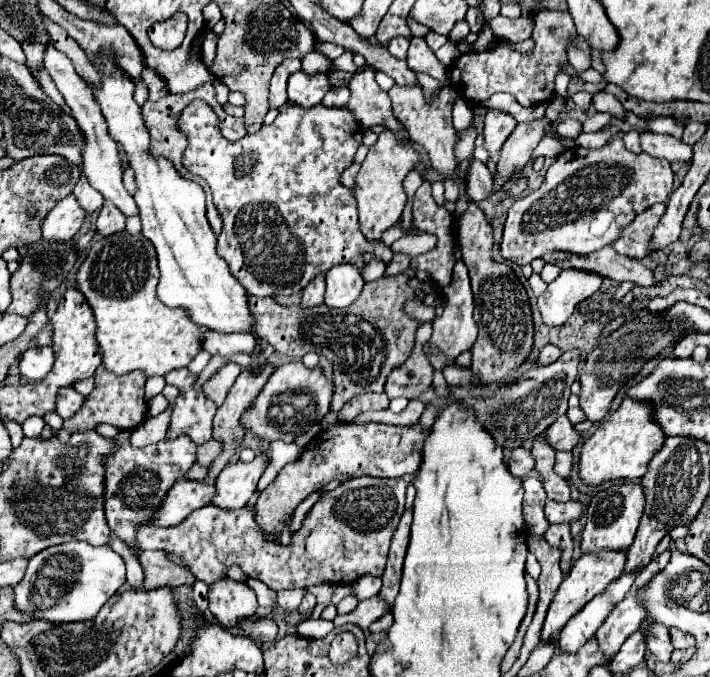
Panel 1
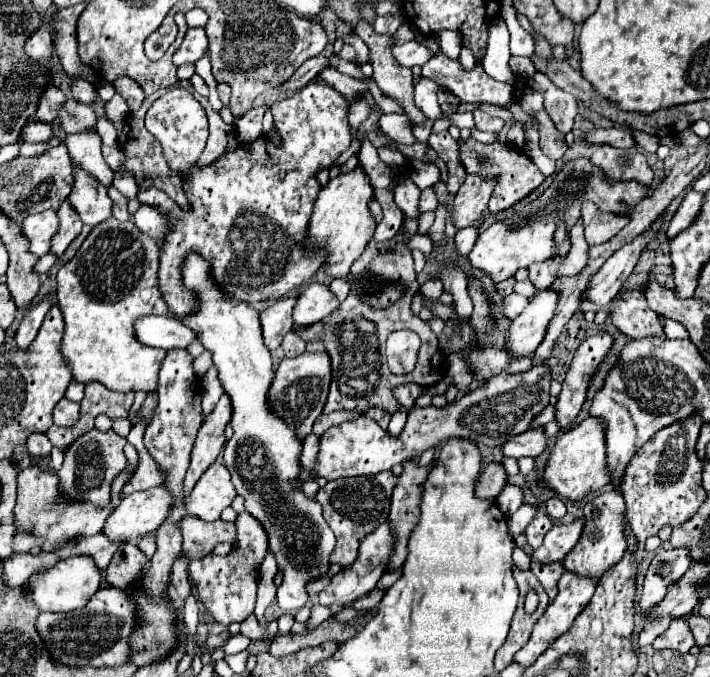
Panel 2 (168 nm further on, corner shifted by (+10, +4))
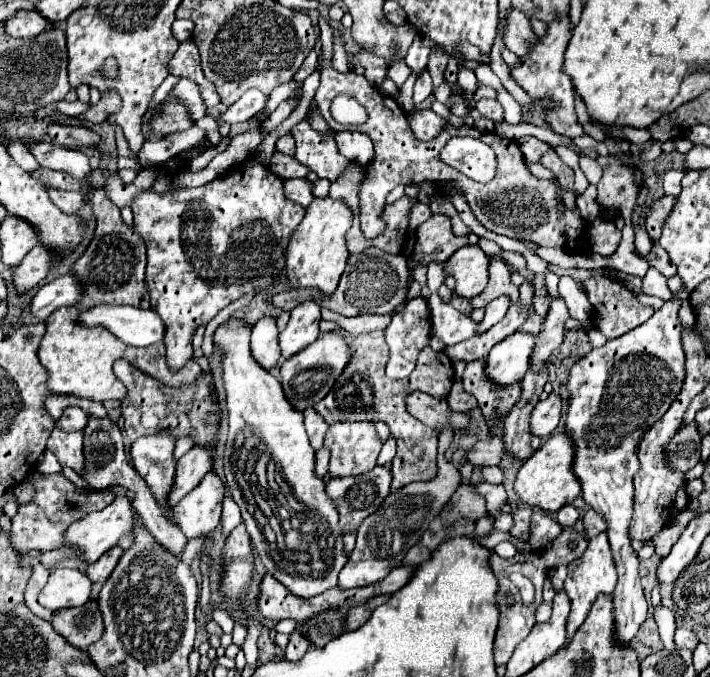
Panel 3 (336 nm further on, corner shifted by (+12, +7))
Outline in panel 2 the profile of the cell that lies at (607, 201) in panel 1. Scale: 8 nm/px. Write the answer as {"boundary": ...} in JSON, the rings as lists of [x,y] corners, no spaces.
{"boundary":[[[590,160],[568,162],[564,170],[552,178],[552,184],[540,198],[536,198],[534,202],[528,202],[528,198],[522,200],[520,204],[514,206],[510,218],[502,222],[494,222],[490,228],[480,232],[474,248],[468,254],[468,260],[472,268],[486,272],[494,282],[502,282],[514,276],[516,270],[528,268],[532,262],[542,262],[552,258],[556,254],[556,242],[554,242],[556,226],[564,220],[566,226],[572,228],[580,218],[580,206],[584,200],[596,202],[596,206],[604,212],[628,214],[642,198],[646,198],[646,194],[648,194],[648,186],[642,186],[634,180],[616,182],[614,186],[606,184],[602,180],[602,170],[596,168]]]}

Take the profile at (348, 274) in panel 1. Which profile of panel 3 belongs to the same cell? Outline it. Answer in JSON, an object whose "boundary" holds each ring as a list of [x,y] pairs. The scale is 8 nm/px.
{"boundary":[[[302,301],[290,311],[290,321],[280,333],[280,351],[284,359],[316,341],[316,337],[320,335],[320,319],[320,305],[314,301]]]}

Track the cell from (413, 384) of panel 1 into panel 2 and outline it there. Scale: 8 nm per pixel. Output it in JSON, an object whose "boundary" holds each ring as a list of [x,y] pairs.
{"boundary":[[[402,384],[402,386],[394,388],[394,396],[406,410],[412,410],[418,400],[418,390],[422,394],[422,388],[418,388],[416,384]]]}

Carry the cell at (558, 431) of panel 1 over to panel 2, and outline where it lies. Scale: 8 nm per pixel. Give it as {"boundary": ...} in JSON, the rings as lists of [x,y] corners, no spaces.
{"boundary":[[[534,428],[534,430],[526,430],[522,434],[518,434],[516,438],[510,438],[510,442],[506,442],[502,446],[502,454],[508,458],[536,458],[538,454],[542,454],[546,448],[546,436],[542,428]]]}

